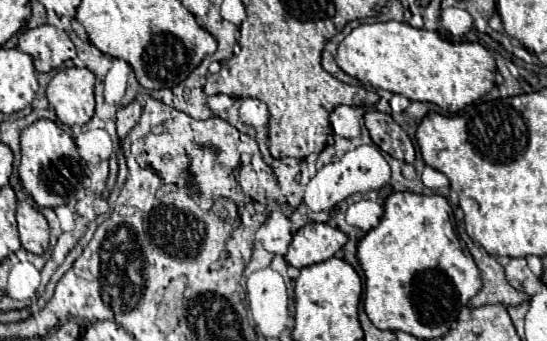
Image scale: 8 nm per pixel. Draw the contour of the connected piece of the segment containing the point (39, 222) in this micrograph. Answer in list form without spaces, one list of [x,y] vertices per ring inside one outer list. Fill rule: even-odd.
[[[18,203],[18,231],[22,247],[34,255],[46,253],[50,245],[50,227],[44,215],[28,203]]]

